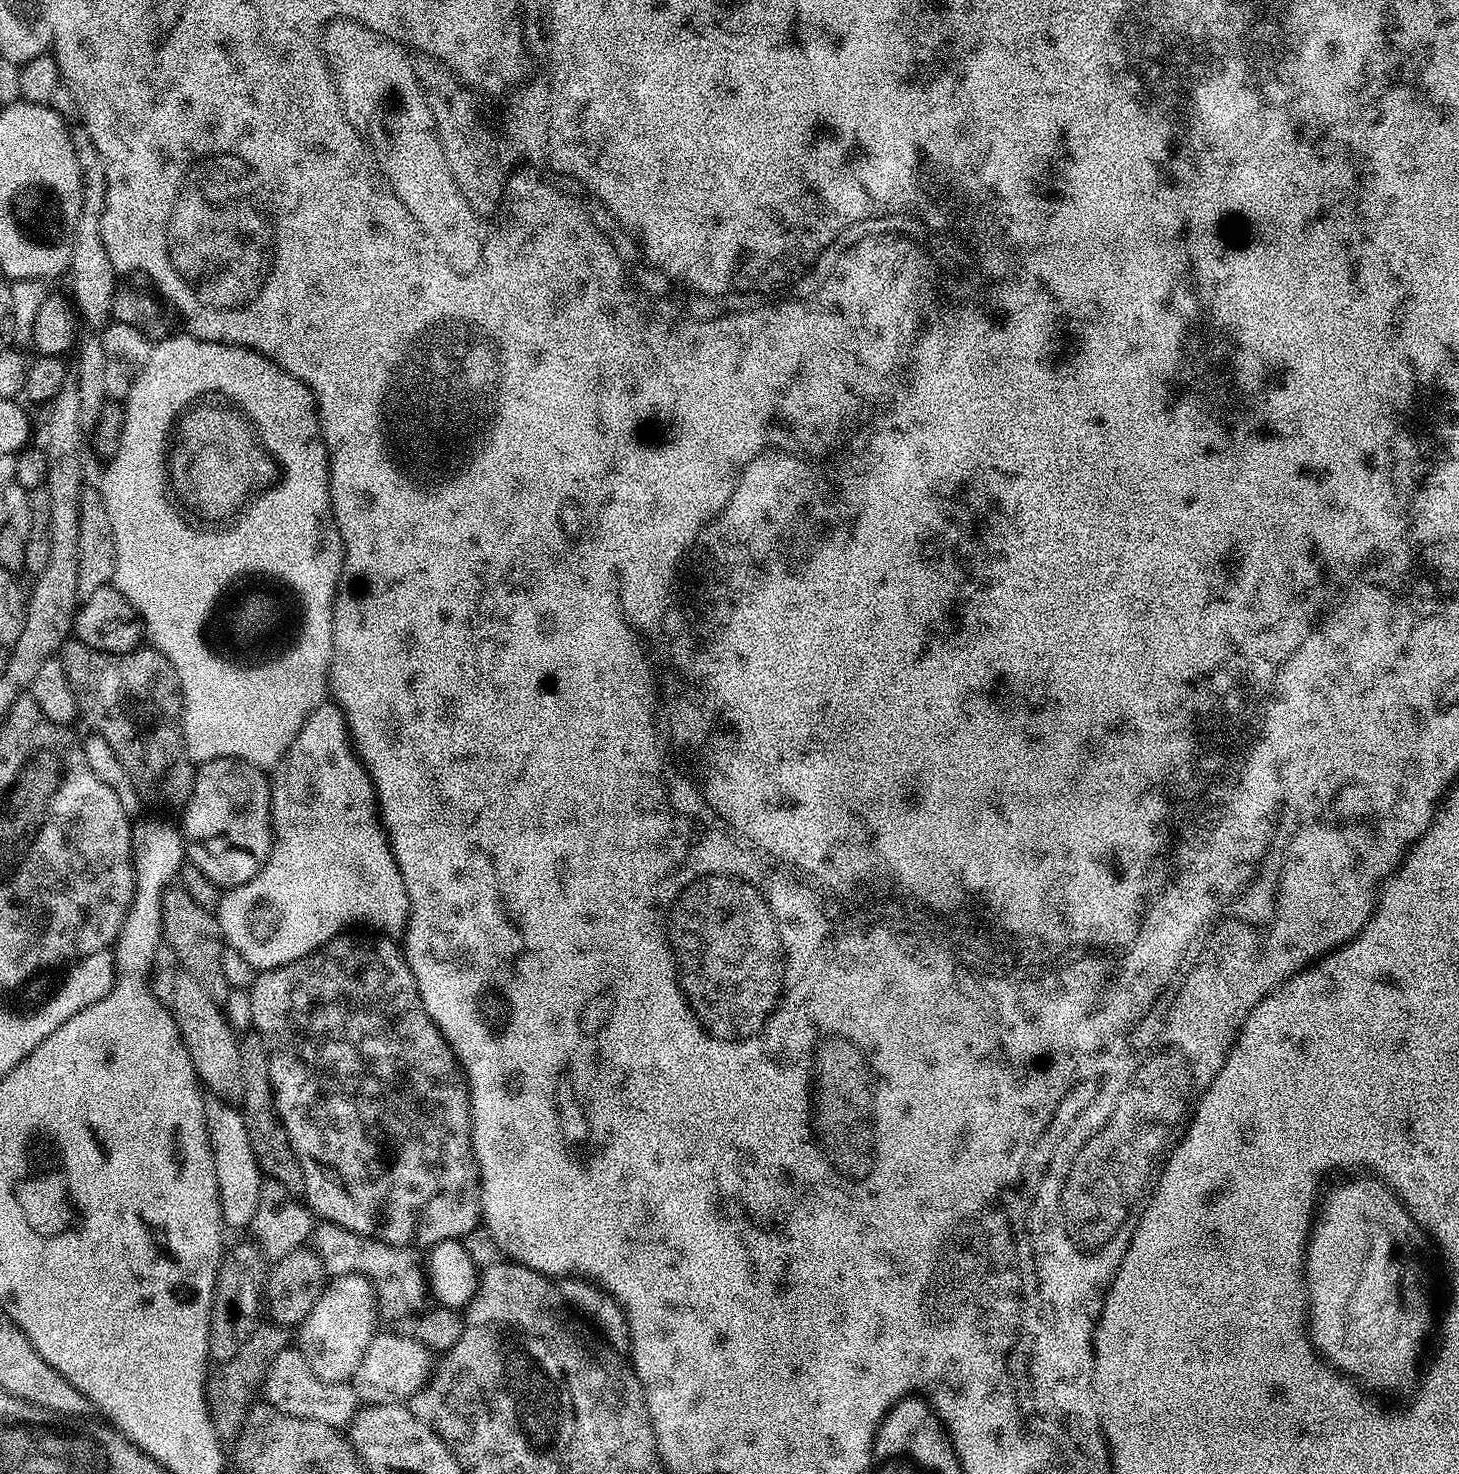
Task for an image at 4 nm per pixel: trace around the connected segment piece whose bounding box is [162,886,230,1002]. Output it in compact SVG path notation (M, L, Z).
M173 886L164 893L162 898L162 930L163 943L176 951L180 959L179 967L189 972L194 979L205 988L218 1002L224 1001L230 991L226 976L222 974L222 950L225 945L220 935L220 923L215 915L206 911L190 894L186 894L178 886Z

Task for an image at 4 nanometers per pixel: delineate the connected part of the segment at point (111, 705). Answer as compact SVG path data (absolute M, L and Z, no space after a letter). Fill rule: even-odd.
M75 638L65 640L59 650L58 659L66 670L66 678L70 678L70 690L74 690L74 698L80 707L79 719L85 720L95 735L110 742L114 754L118 754L118 762L126 766L141 801L145 805L157 804L160 808L183 809L192 797L196 768L184 748L184 699L180 693L180 683L174 666L170 666L168 659L151 646L141 646L132 652L114 654L94 650Z

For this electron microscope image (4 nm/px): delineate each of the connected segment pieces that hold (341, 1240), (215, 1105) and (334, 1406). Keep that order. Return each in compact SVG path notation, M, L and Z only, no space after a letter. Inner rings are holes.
M317 1223L314 1228L314 1251L320 1255L320 1261L325 1273L329 1277L337 1276L365 1276L371 1282L372 1288L376 1292L376 1306L381 1317L384 1316L393 1322L399 1322L408 1316L417 1315L425 1307L426 1300L426 1268L415 1256L417 1253L411 1247L399 1248L393 1244L387 1244L381 1240L374 1239L373 1236L363 1236L354 1234L337 1224Z
M224 1098L205 1099L204 1117L214 1158L214 1174L218 1178L218 1198L222 1206L225 1229L247 1229L258 1210L262 1173L254 1158L254 1150L250 1150L250 1134L246 1134L244 1113L239 1107L231 1108L228 1103Z
M286 1346L272 1359L268 1373L264 1375L262 1396L273 1408L294 1418L306 1418L322 1422L331 1428L347 1429L358 1411L358 1401L351 1383L327 1384L310 1370L299 1347Z

